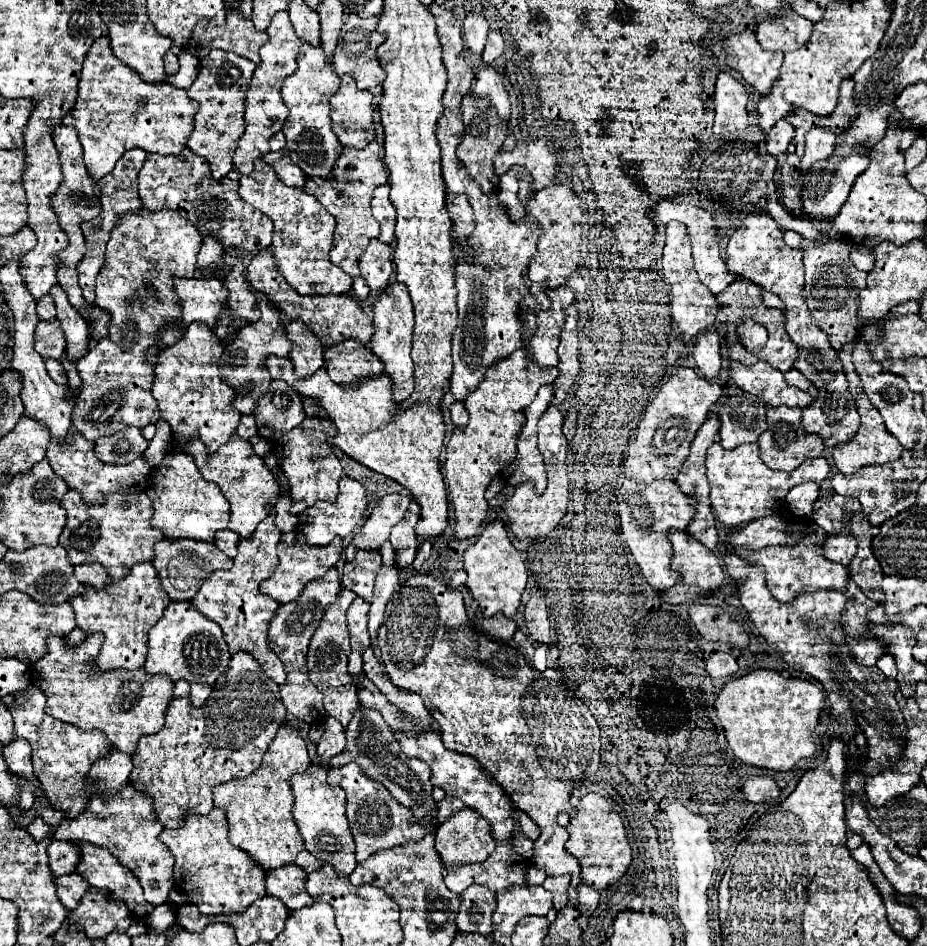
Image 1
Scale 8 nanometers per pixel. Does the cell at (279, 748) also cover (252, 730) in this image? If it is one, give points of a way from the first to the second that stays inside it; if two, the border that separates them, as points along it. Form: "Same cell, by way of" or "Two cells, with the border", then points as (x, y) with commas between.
Two cells, with the border (213, 800), (212, 791), (215, 786), (229, 782), (229, 780), (250, 776), (259, 768), (269, 744), (277, 735), (278, 729), (283, 724), (286, 724)

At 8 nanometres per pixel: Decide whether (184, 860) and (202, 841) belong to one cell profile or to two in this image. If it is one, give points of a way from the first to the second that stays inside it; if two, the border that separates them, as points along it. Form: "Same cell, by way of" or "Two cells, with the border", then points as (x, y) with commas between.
Same cell, by way of (197, 856)

